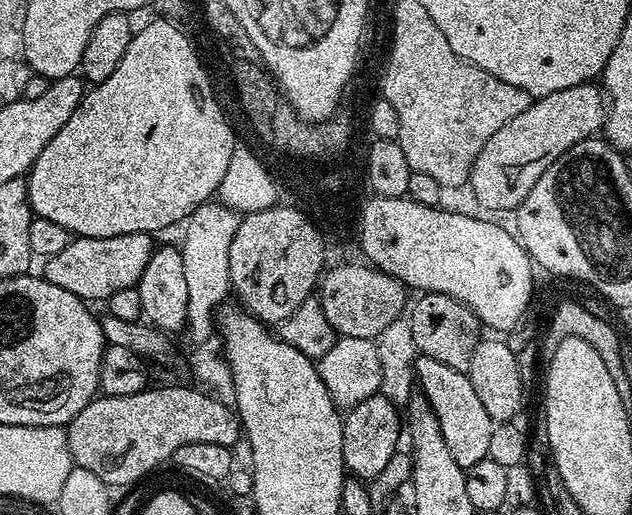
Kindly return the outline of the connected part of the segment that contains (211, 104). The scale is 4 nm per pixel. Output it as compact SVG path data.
M165 18L158 19L143 25L142 28L140 25L134 31L131 46L127 46L127 54L123 54L119 66L115 66L115 74L111 74L111 78L107 78L102 84L92 85L86 91L75 114L71 114L71 118L67 118L63 130L59 130L59 134L55 134L55 138L51 138L51 142L47 142L47 146L43 146L43 154L39 154L39 158L35 158L32 168L27 173L29 205L33 208L34 216L42 216L50 219L51 222L59 222L59 226L66 228L74 237L115 238L119 234L139 234L140 232L158 234L157 232L171 227L172 224L180 225L188 220L192 212L200 204L206 203L223 182L227 164L231 161L235 147L234 125L224 121L222 105L215 95L214 85L209 85L209 76L205 73L200 58L197 57L196 50L198 51L198 49L195 47L194 41L188 35L185 37L183 34L185 32L176 24L170 23Z

